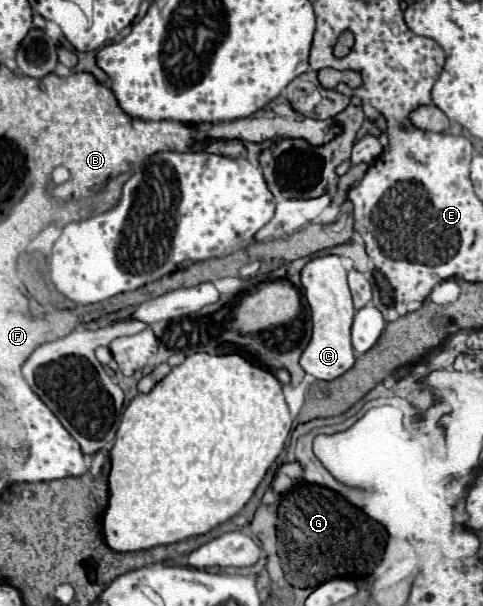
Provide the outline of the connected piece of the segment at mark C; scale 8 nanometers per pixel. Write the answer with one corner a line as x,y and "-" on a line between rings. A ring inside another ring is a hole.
325,255
311,259
301,271
301,285
311,307
313,337
301,355
301,367
305,373
319,381
333,381
349,371
355,363
351,345
351,325
355,309
351,303
351,291
347,285
347,271
337,255

